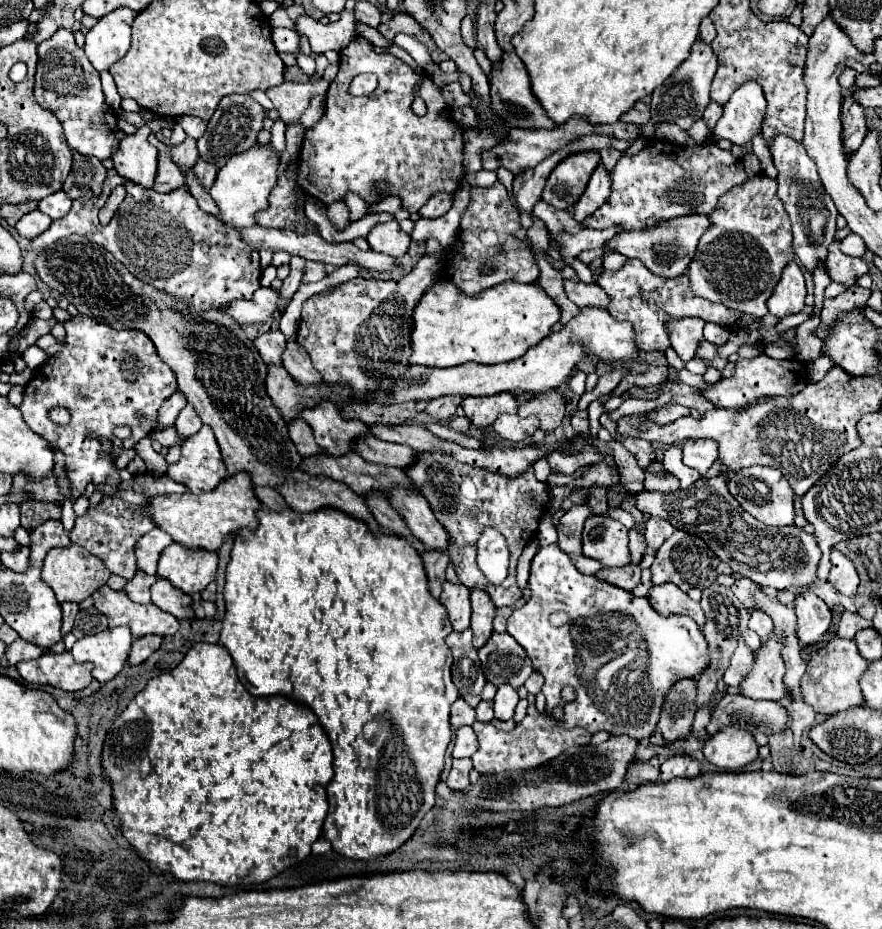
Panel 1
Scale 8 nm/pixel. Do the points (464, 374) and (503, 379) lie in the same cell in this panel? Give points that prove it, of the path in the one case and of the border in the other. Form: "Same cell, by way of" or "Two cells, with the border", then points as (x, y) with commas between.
Same cell, by way of (503, 381)

